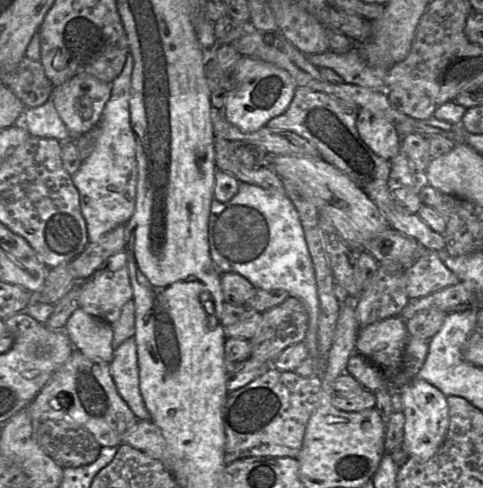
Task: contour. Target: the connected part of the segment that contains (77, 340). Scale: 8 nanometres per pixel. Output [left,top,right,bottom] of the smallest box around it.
[65,309,113,363]

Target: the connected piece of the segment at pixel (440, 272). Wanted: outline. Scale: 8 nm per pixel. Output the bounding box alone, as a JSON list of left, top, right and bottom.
[407,252,460,300]

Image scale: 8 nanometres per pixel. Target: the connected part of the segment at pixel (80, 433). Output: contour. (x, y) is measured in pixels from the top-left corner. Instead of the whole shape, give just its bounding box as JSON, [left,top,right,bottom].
[35,419,102,468]

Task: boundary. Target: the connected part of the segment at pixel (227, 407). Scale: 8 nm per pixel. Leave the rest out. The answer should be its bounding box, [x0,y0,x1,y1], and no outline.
[223,368,321,465]

